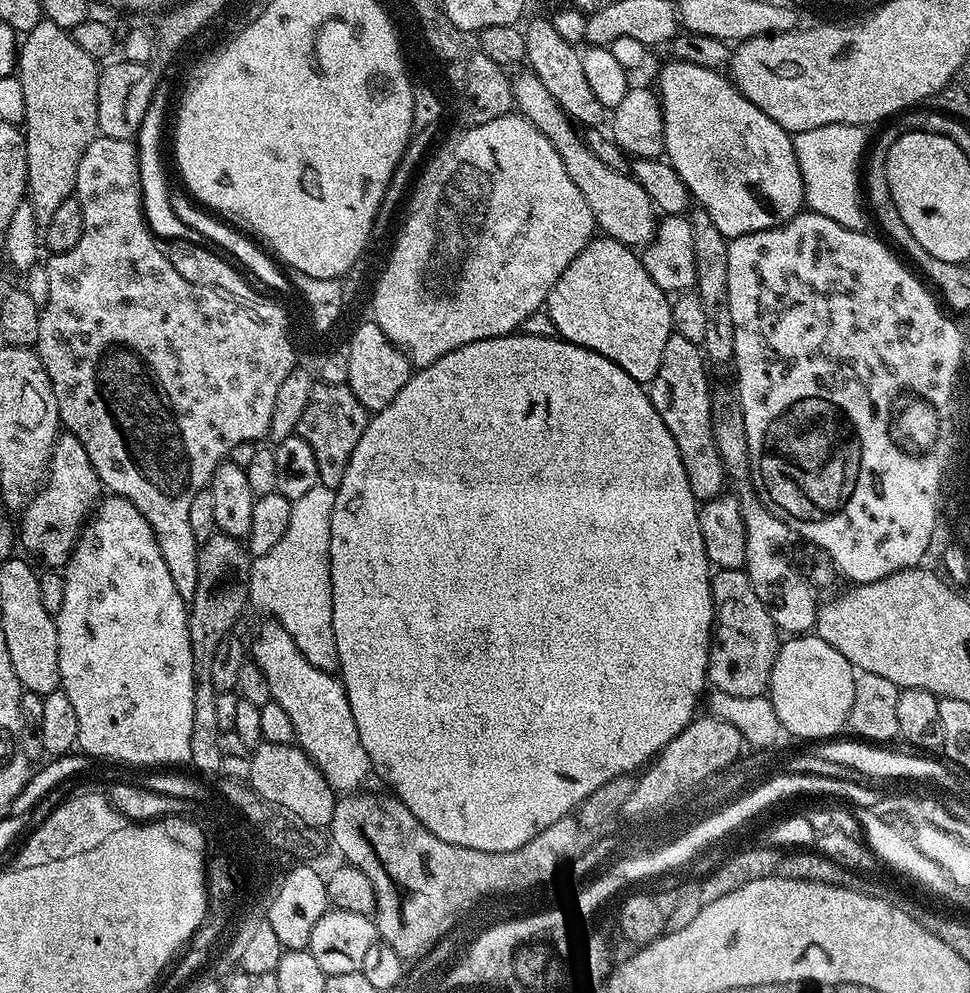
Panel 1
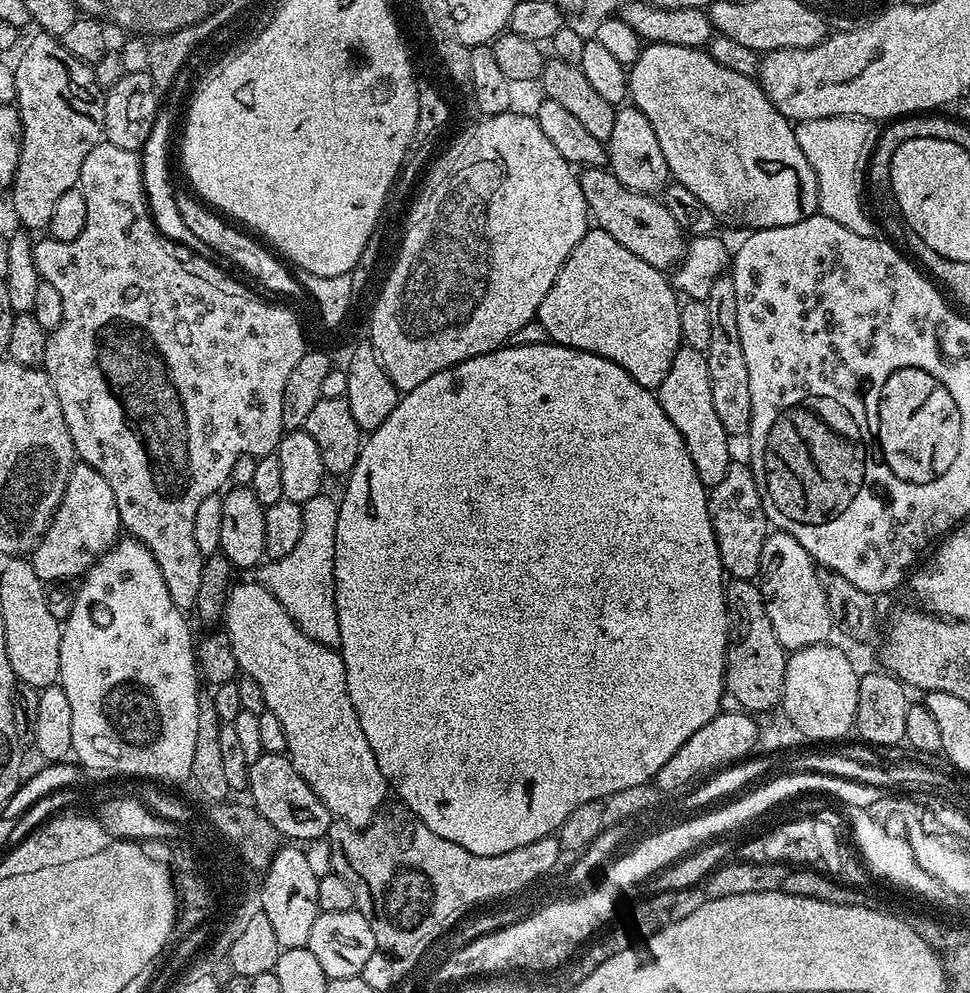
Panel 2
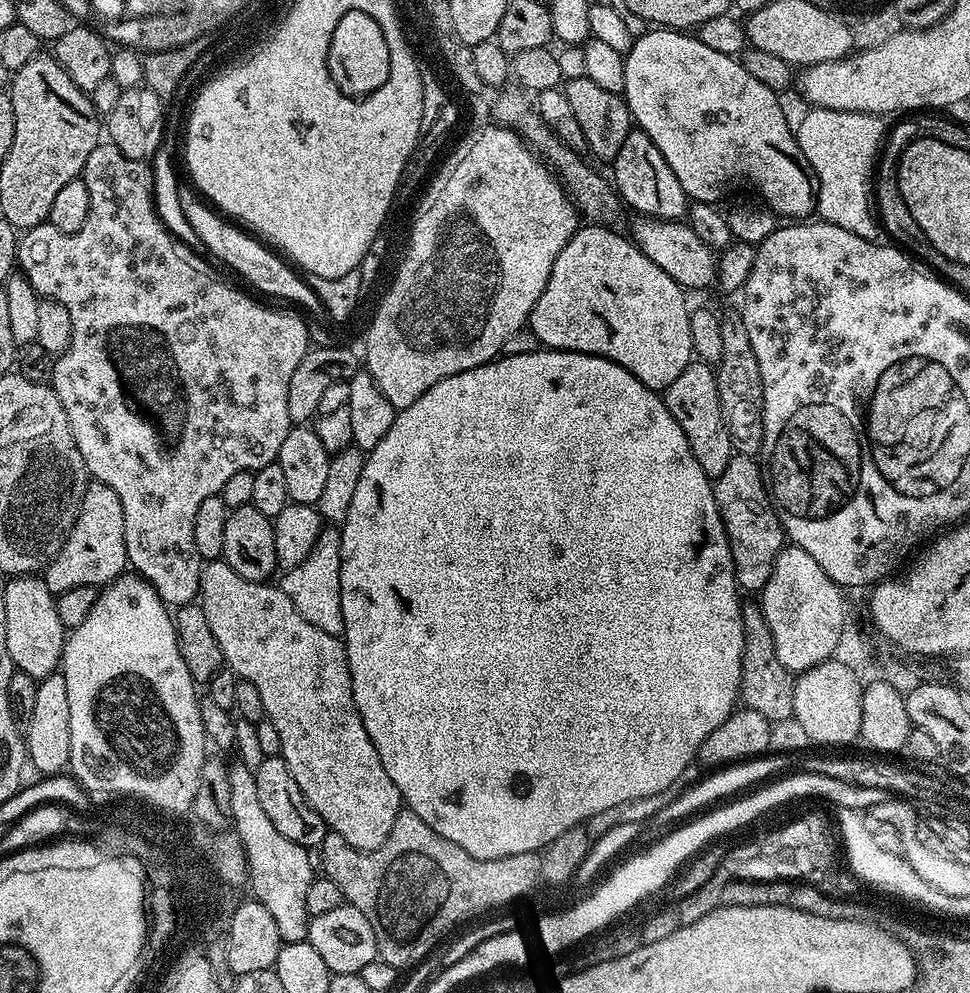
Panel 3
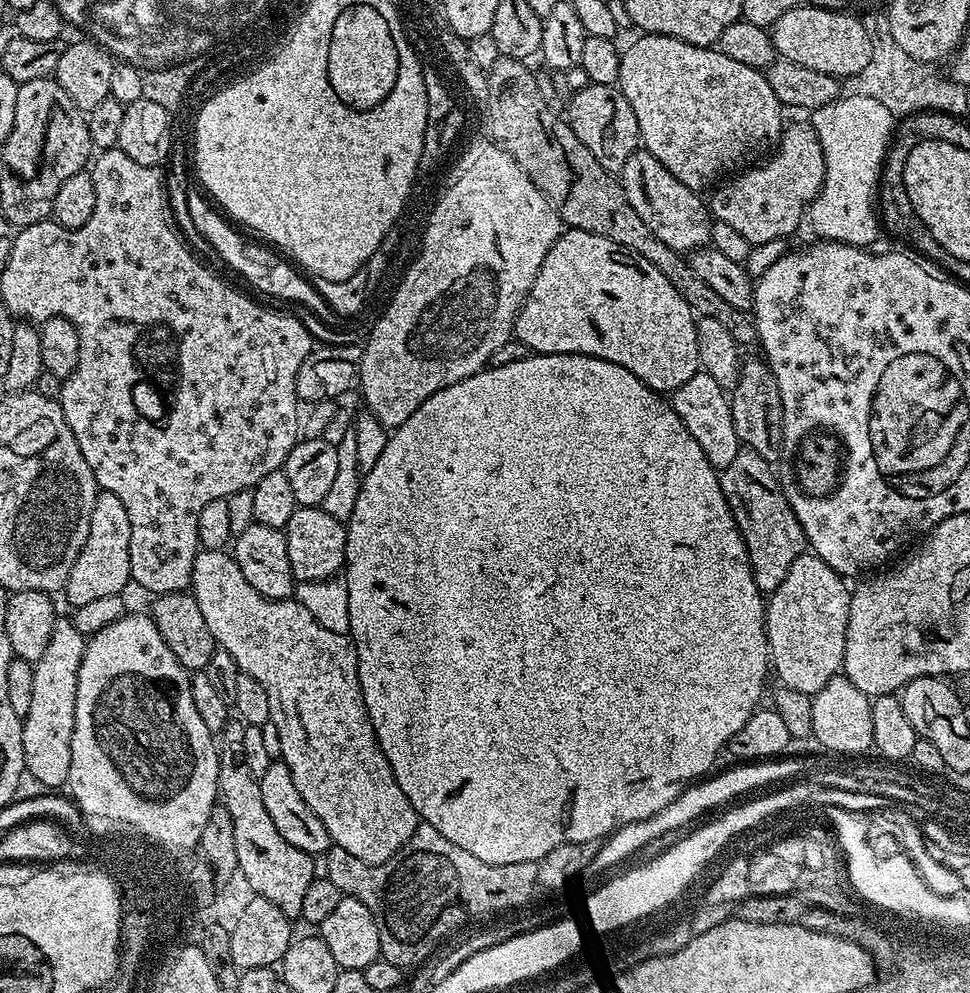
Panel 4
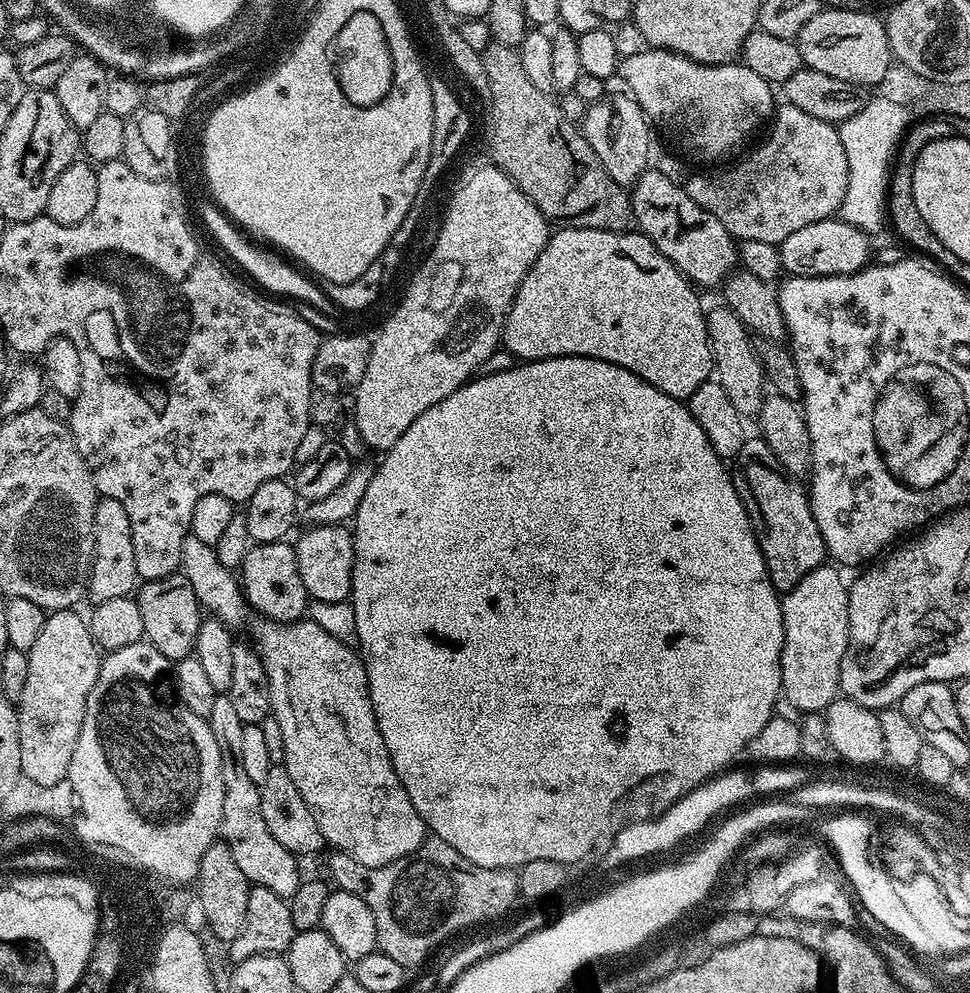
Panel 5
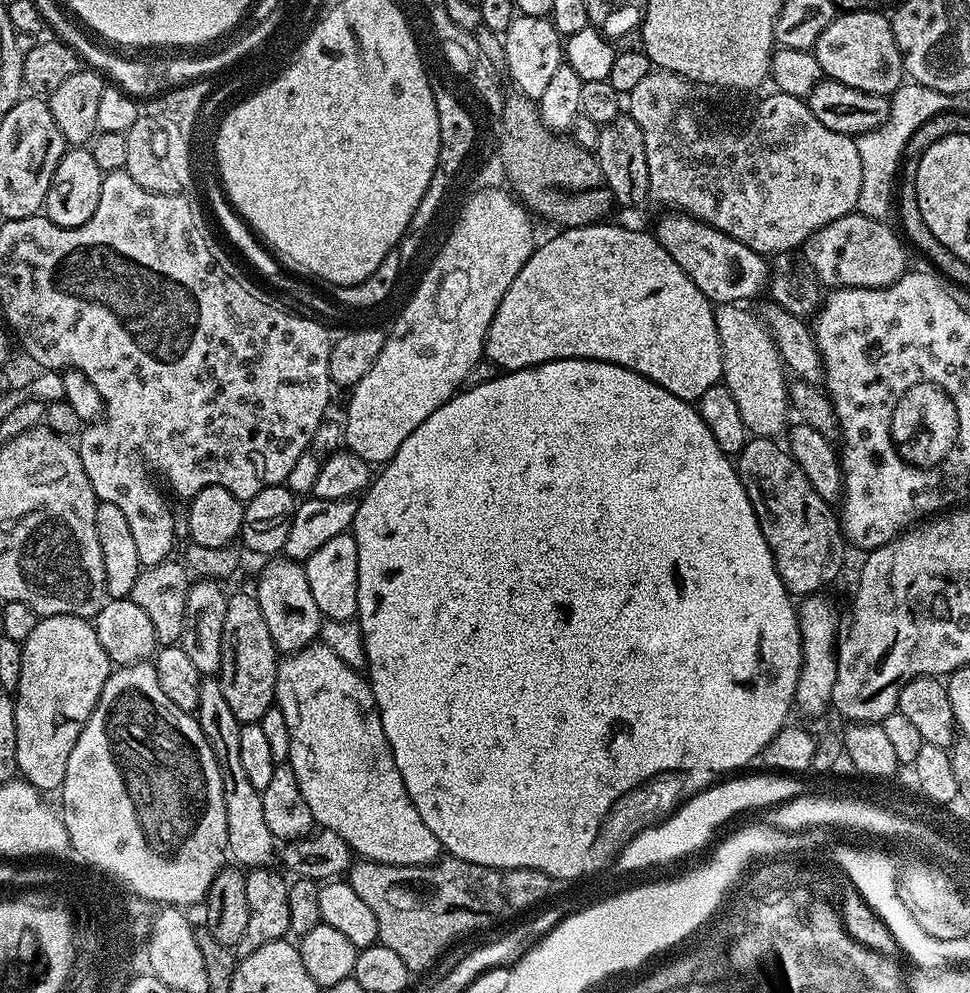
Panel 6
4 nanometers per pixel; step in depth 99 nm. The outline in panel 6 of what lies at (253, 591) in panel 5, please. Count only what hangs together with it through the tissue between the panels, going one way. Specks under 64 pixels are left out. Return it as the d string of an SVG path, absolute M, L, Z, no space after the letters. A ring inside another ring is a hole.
M272 558L265 564L268 565L261 570L254 589L258 606L262 606L262 618L266 618L270 638L281 653L300 652L319 637L322 623L310 582L306 582L306 570L301 561L287 558Z

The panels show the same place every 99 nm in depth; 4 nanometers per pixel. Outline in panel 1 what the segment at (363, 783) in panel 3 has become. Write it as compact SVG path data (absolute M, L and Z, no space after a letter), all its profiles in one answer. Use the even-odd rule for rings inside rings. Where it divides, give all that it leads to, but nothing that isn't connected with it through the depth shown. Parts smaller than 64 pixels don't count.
M271 618L256 632L252 644L250 640L250 660L266 674L272 699L286 710L290 723L294 726L296 744L326 778L333 792L352 794L364 779L370 776L370 765L366 750L362 750L362 738L358 738L358 726L354 726L354 714L346 698L346 690L339 675L318 670L294 646L294 638L282 630L282 626Z

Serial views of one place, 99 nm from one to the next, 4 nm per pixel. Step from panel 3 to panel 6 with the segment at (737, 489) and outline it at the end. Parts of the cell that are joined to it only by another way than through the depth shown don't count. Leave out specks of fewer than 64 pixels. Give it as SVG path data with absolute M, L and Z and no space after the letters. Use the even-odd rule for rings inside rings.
M752 438L744 445L744 449L735 457L736 473L750 498L750 506L754 506L754 514L758 518L758 526L762 526L762 534L776 560L776 569L793 597L803 598L824 590L827 584L832 584L840 576L844 568L844 548L846 541L844 531L840 528L840 517L810 486L806 474L798 466L787 447L776 445L772 438Z

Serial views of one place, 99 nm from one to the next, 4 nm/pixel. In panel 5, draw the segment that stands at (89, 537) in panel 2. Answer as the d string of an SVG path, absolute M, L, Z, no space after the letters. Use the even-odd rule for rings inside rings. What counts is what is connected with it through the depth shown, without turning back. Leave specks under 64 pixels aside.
M100 498L94 510L94 554L92 569L88 571L87 595L93 605L110 602L110 598L132 596L138 588L134 566L134 534L130 530L130 517L126 509L114 498Z

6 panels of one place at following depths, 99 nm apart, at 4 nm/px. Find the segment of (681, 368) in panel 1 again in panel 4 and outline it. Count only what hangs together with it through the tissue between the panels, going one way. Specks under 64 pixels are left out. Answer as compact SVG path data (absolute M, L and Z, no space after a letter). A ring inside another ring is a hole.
M701 370L694 374L694 378L682 382L682 386L671 393L670 403L678 418L682 418L682 426L686 426L694 442L702 446L702 454L706 454L706 462L710 462L710 466L723 470L730 466L730 462L734 462L734 458L738 458L742 445L734 430L730 396L725 388L714 382L714 378L710 378L710 374Z

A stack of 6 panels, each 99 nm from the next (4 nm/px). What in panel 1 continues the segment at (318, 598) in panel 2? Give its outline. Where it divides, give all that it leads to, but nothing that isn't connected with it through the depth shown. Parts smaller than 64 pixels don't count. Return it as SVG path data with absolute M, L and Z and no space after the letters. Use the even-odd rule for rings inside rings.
M324 484L292 501L286 534L267 554L255 557L250 570L248 599L251 607L277 620L294 638L294 646L318 670L335 673L340 667L334 642L334 610L330 582L330 514L334 514L335 491Z

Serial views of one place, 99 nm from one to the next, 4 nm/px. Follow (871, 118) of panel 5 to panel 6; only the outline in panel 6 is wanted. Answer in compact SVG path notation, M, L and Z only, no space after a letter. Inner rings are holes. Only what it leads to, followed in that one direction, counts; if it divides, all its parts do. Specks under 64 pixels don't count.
M915 82L901 83L890 97L888 120L882 122L869 132L862 132L855 137L858 146L858 158L862 158L862 188L858 190L856 211L866 218L887 221L888 211L894 208L894 193L898 188L898 173L902 168L904 147L915 131L928 120L939 117L944 110L952 108L950 94L942 94L938 90L930 90L930 86L922 86Z

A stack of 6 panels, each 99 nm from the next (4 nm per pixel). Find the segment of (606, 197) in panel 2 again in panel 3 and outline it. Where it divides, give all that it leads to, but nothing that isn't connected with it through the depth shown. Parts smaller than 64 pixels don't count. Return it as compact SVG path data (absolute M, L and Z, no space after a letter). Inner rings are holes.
M653 216L635 217L636 221L632 224L630 239L637 248L654 262L654 266L661 268L674 282L685 290L691 288L708 288L711 284L715 285L718 280L718 256L713 248L706 246L698 234L688 223L680 220L659 220Z

